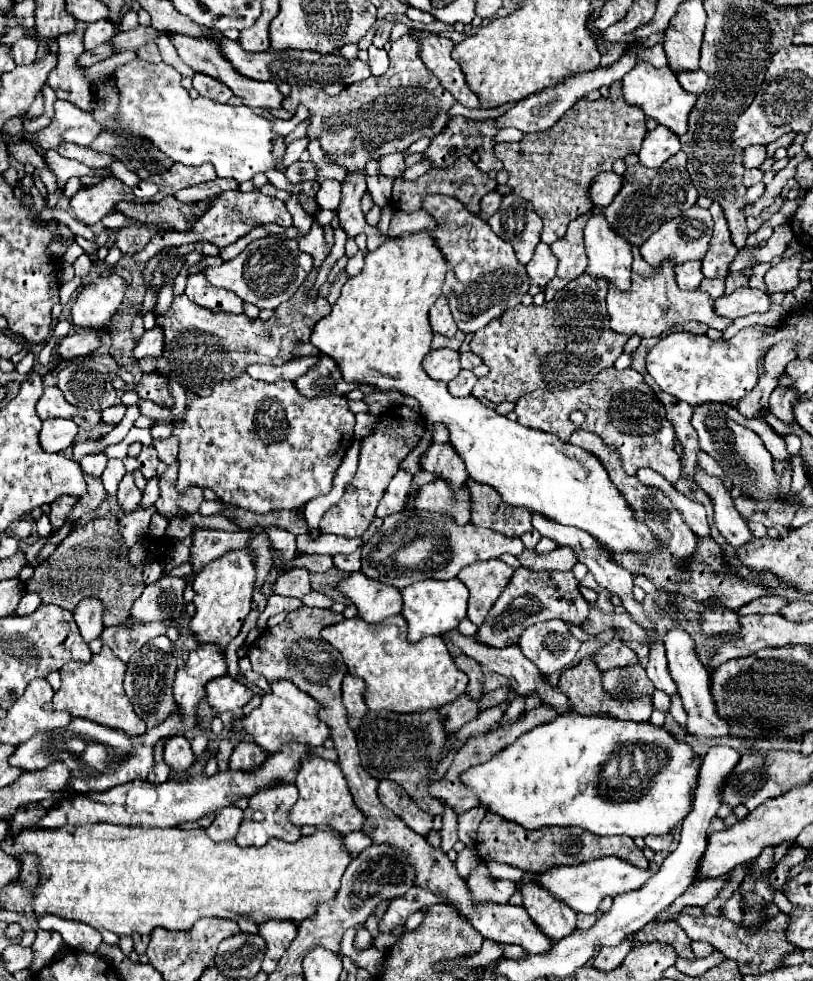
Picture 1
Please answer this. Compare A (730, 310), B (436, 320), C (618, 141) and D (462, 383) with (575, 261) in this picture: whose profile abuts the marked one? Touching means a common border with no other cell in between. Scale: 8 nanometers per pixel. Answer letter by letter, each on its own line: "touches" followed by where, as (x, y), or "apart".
A: apart
B: apart
C: touches (567, 227)
D: apart

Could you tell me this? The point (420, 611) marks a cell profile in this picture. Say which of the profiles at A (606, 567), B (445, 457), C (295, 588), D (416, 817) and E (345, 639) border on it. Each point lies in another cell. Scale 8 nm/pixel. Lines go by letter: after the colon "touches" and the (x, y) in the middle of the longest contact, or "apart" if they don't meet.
A: apart
B: apart
C: apart
D: apart
E: touches (407, 632)

